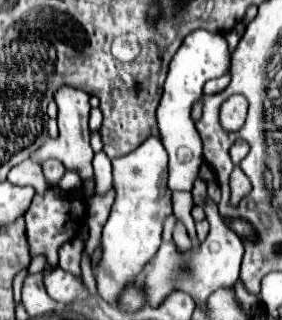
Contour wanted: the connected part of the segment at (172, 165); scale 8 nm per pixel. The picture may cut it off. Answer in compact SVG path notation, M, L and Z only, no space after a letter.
M206 29L192 31L170 61L168 77L164 83L164 93L162 93L158 111L156 111L160 139L170 157L168 161L168 189L170 191L190 191L194 185L194 179L202 165L202 141L194 127L194 121L190 119L190 111L192 111L192 105L200 101L204 83L208 79L222 77L228 71L228 65L230 65L230 53L228 53L228 43L224 35L216 35Z

